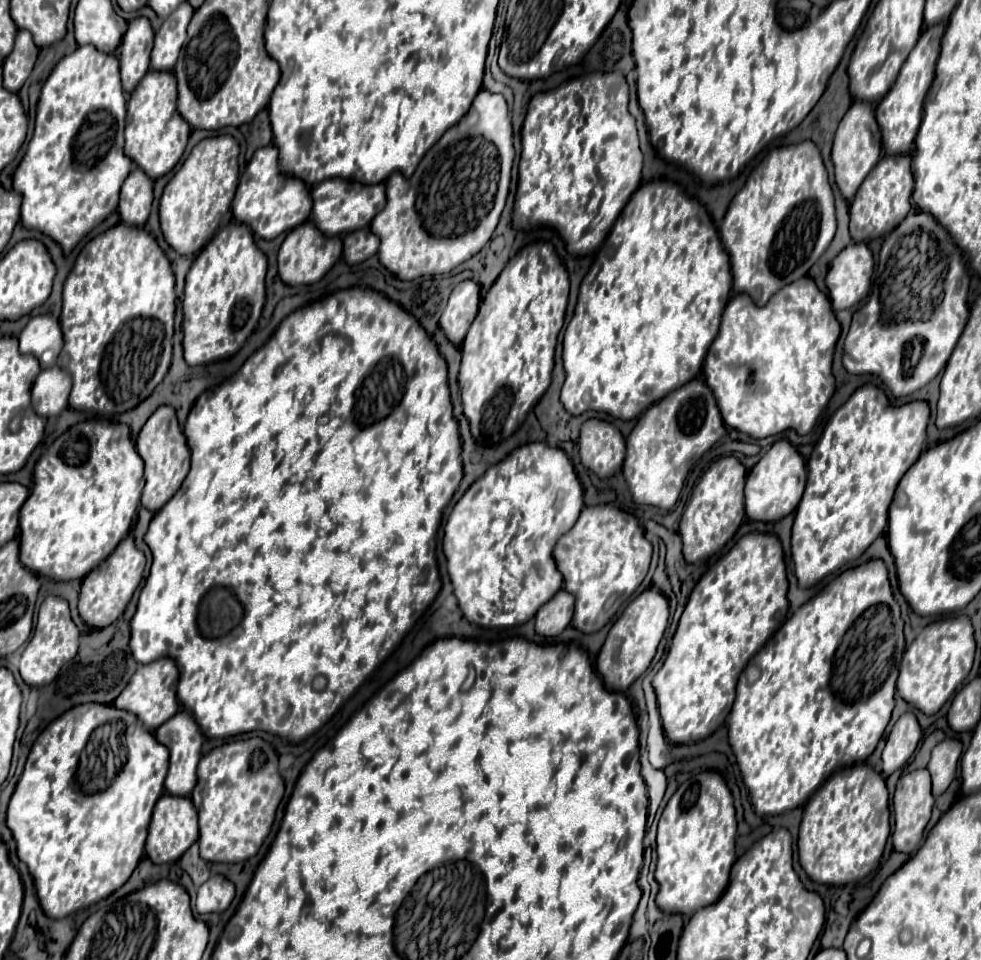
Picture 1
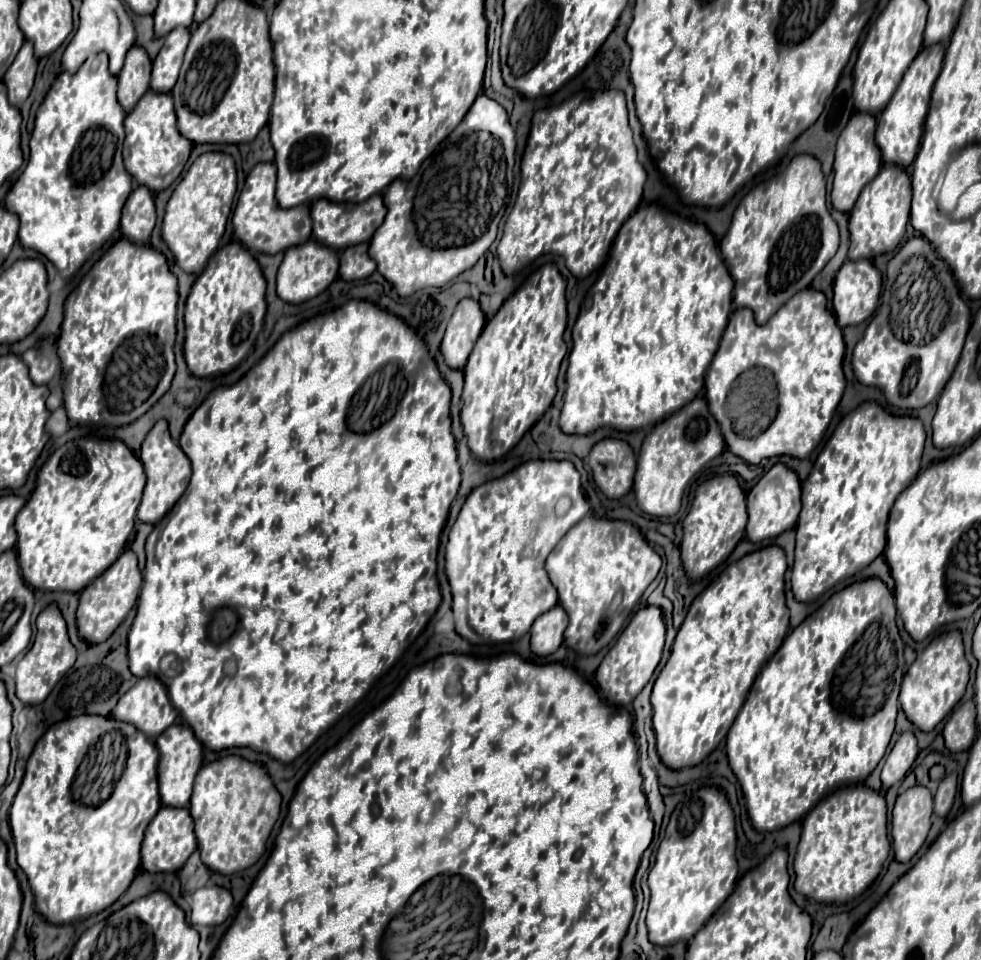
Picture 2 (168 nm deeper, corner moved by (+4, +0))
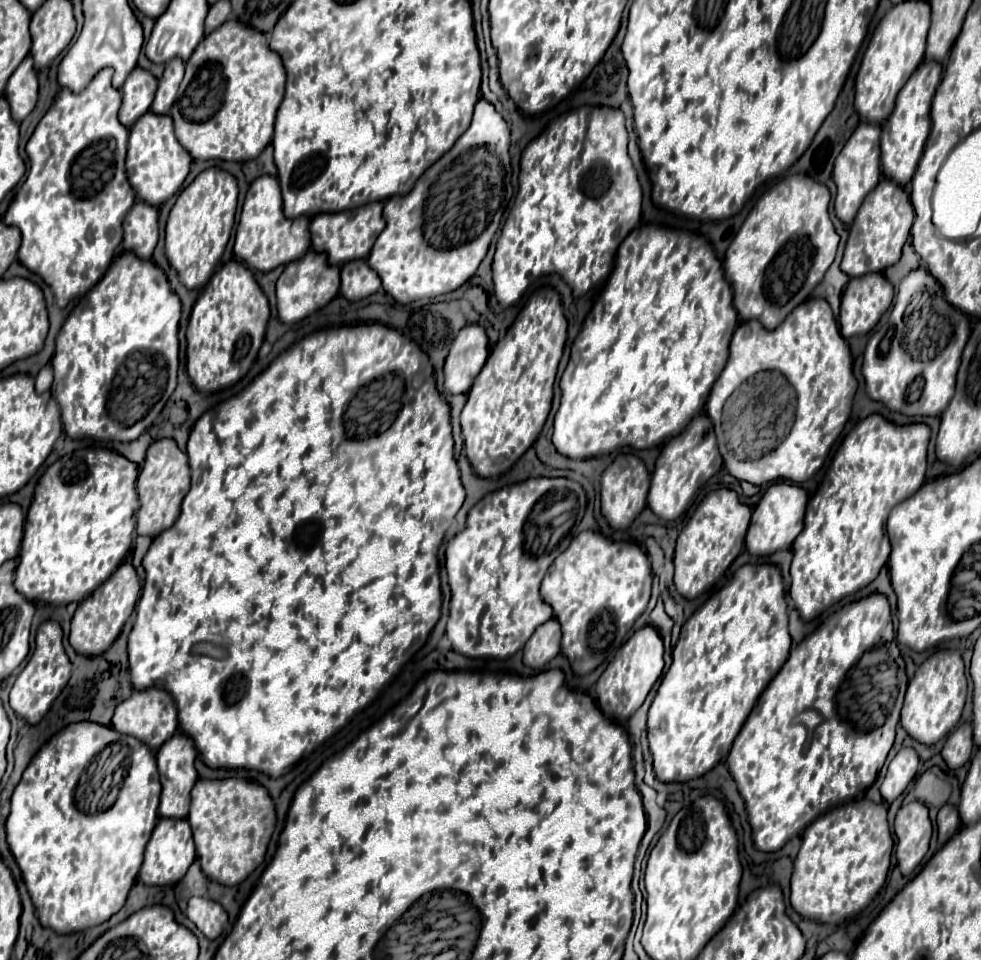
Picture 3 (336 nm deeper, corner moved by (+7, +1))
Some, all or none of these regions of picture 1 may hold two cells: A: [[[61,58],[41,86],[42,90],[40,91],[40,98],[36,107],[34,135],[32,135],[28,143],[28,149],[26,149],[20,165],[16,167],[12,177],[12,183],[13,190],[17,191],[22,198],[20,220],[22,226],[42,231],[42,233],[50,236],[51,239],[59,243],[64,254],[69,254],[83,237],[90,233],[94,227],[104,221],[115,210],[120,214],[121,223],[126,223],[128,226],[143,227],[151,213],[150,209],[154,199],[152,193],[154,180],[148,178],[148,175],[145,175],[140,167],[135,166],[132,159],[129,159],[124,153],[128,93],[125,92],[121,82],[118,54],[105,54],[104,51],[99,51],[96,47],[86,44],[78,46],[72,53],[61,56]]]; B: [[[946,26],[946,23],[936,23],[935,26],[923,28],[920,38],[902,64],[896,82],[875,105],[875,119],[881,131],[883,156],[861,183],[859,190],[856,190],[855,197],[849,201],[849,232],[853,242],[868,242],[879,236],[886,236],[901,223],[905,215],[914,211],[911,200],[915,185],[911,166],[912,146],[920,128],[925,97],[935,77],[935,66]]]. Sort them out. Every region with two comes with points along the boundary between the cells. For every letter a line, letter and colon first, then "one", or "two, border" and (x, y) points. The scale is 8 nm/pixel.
A: two, border (135, 167), (121, 182), (116, 205), (117, 209)
B: two, border (911, 153), (897, 153), (883, 154)

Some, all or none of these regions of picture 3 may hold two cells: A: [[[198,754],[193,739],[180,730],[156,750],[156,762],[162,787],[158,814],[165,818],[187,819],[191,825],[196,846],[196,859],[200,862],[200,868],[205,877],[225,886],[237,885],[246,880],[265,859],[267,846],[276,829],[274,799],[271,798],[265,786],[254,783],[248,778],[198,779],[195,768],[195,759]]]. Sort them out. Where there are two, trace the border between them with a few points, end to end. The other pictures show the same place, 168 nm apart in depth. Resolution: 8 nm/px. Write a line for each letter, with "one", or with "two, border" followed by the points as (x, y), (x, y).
A: two, border (198, 779), (192, 785), (189, 793), (189, 808), (185, 816), (186, 818)

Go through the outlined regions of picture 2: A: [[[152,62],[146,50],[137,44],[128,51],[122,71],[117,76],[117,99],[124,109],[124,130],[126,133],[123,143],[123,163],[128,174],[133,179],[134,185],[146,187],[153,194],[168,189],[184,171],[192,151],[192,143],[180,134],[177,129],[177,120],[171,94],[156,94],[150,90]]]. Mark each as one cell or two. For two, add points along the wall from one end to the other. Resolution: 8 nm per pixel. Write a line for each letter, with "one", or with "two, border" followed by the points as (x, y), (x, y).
A: two, border (149, 89), (135, 107), (126, 114)

